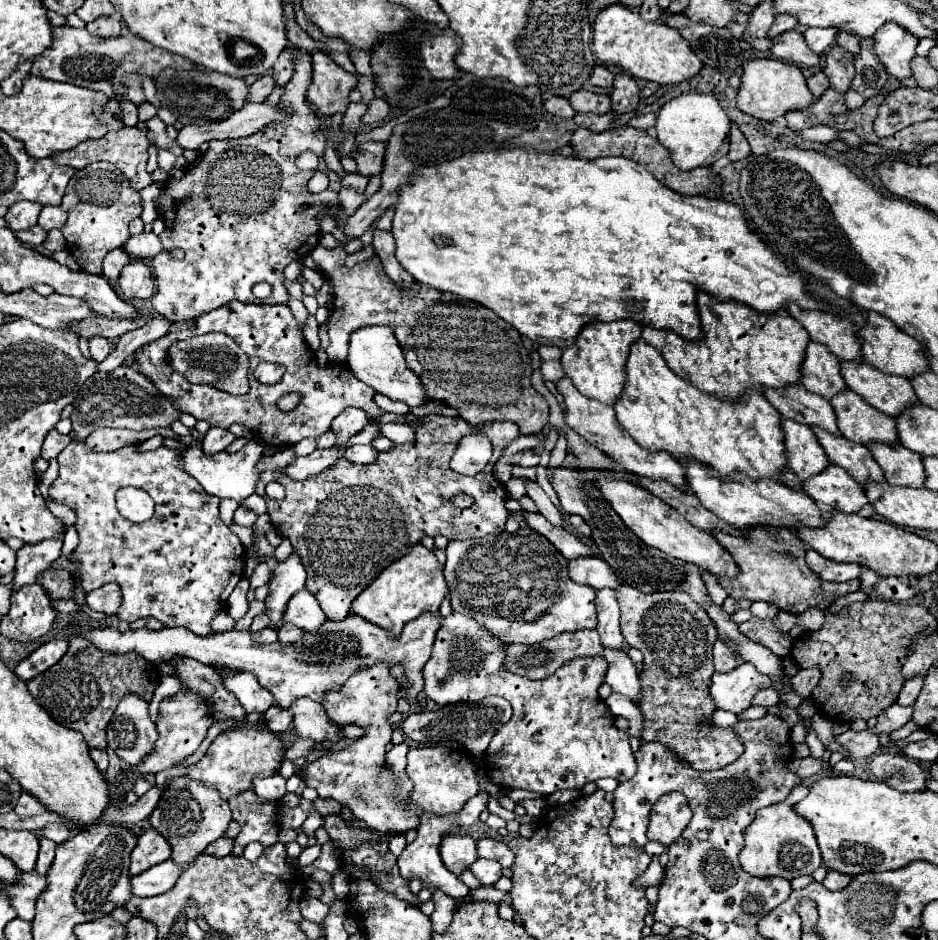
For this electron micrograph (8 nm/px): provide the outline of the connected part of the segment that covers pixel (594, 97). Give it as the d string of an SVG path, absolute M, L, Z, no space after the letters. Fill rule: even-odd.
M578 89L570 95L570 105L574 107L574 111L578 113L608 113L610 111L610 97L608 95L598 95L586 89Z

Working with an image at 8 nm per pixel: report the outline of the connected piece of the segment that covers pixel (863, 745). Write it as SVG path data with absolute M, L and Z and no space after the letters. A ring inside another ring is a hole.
M848 729L846 733L838 735L836 741L842 743L844 749L850 751L852 759L866 759L866 757L874 755L880 749L878 735L870 733L870 729L866 729L866 731L852 731L852 729Z

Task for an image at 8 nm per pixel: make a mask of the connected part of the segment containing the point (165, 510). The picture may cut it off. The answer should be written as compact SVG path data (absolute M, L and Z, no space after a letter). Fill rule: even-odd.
M72 441L58 455L60 475L50 487L52 499L68 505L76 511L76 529L80 535L80 543L74 553L60 555L52 567L62 567L66 571L74 571L70 559L76 557L80 561L80 579L84 591L94 591L106 583L118 583L122 587L122 605L118 609L118 617L122 621L136 621L140 617L154 617L162 621L166 627L186 627L196 635L214 635L210 623L212 619L226 609L228 597L244 577L246 549L240 539L224 525L218 513L220 499L214 499L204 493L202 485L182 469L182 453L178 449L158 447L156 451L140 453L136 445L122 447L118 451L98 453L88 451L84 441ZM134 485L144 489L156 503L154 517L146 523L130 523L122 519L116 507L116 491Z

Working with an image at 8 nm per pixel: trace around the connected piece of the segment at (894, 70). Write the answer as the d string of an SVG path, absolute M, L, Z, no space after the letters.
M886 23L886 27L878 31L874 41L874 51L892 77L896 77L898 81L912 77L910 61L914 59L914 49L918 45L918 39L914 35L902 31L902 27L898 27L896 23Z

